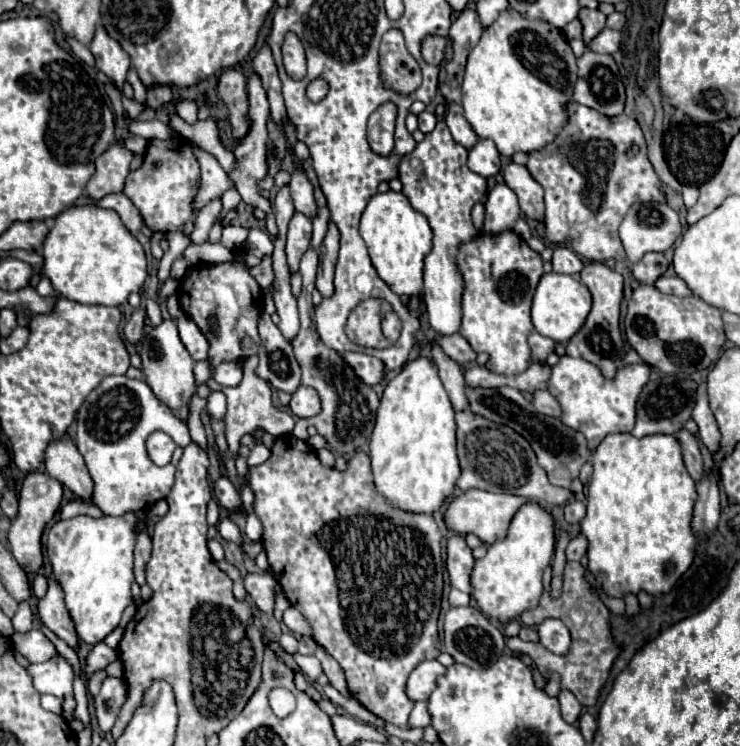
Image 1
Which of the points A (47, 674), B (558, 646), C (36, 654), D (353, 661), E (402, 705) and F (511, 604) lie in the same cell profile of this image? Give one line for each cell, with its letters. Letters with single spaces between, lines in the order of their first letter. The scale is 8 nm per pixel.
A
B
C
D E
F

